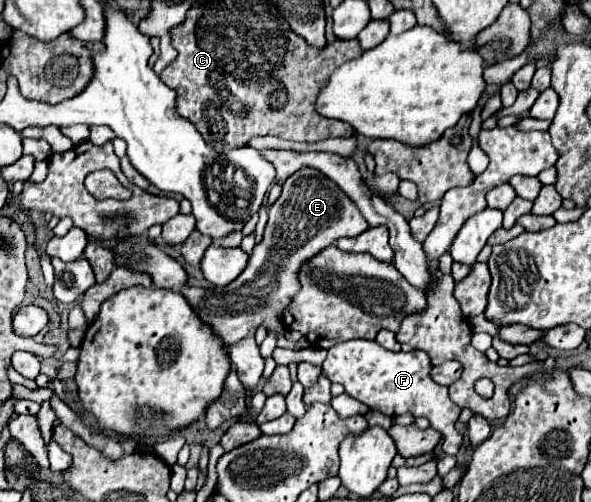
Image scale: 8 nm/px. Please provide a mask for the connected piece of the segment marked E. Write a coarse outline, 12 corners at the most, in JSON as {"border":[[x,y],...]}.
{"border":[[316,169],[290,175],[226,287],[178,291],[224,343],[284,337],[296,269],[370,225]]}

